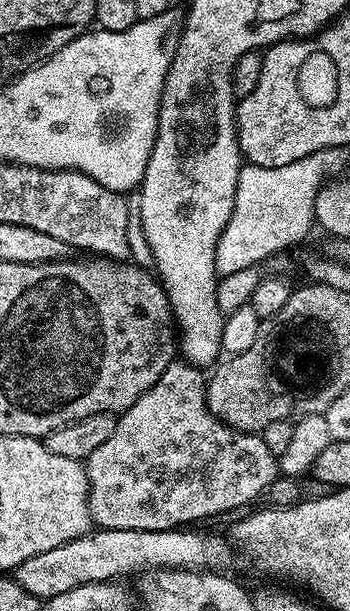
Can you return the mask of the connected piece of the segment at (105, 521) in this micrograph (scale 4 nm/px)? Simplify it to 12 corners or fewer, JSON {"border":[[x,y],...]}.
{"border":[[171,363],[85,460],[96,528],[174,531],[277,477]]}

